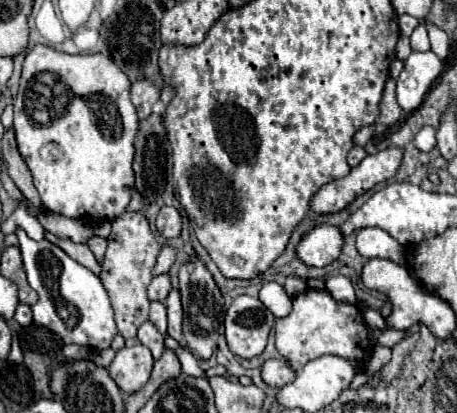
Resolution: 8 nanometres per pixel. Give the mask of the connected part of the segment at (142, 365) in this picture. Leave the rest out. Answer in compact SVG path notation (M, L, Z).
M133 344L117 352L115 360L109 366L109 374L123 392L133 394L147 384L151 368L153 368L151 350L143 344Z

